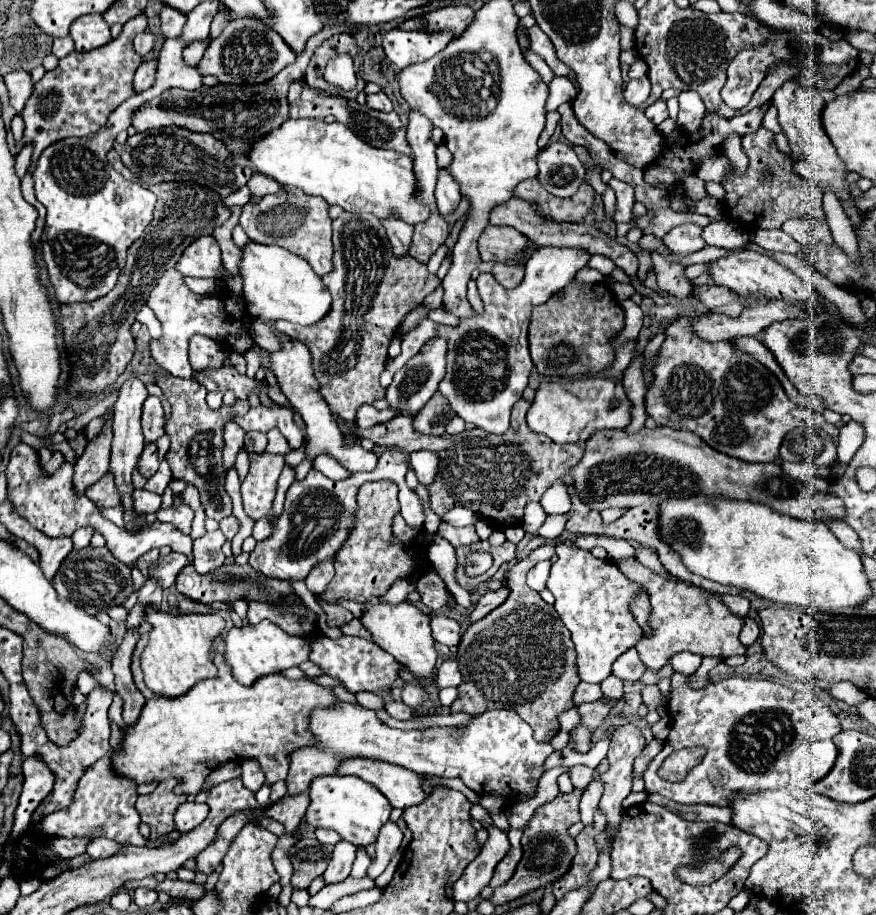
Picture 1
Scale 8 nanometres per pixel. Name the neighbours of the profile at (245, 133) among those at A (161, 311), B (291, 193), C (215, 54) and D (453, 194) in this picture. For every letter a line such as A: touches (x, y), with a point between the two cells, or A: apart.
A: apart
B: apart
C: touches (261, 82)
D: apart

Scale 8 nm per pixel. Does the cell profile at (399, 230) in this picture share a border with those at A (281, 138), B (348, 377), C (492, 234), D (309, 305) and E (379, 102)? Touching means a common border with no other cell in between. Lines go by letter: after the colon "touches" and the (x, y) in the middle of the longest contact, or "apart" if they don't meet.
A: touches (400, 218)
B: touches (389, 241)
C: apart
D: apart
E: apart

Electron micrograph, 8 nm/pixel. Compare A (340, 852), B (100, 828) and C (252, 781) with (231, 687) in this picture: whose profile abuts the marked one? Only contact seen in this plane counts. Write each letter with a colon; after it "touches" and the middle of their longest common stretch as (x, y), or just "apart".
A: apart
B: touches (114, 766)
C: touches (258, 764)

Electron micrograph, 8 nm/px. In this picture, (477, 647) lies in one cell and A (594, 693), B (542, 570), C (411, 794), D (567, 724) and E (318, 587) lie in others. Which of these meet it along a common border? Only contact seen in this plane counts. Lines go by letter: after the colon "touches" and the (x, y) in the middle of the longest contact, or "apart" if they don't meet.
A: touches (573, 694)
B: touches (527, 574)
C: apart
D: touches (560, 713)
E: apart

